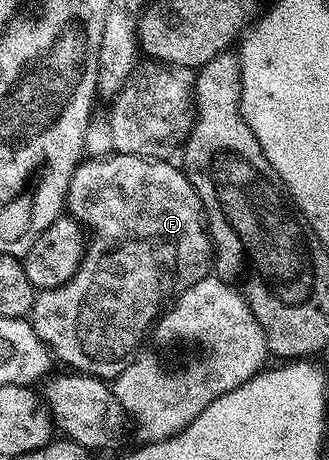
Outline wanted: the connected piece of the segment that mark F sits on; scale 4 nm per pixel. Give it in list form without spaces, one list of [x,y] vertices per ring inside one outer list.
[[[106,154],[101,158],[86,158],[78,165],[78,169],[72,174],[68,194],[66,195],[65,211],[82,226],[88,233],[88,243],[85,245],[82,261],[76,270],[76,274],[64,286],[53,288],[47,292],[39,291],[34,298],[34,308],[30,311],[29,319],[34,326],[34,332],[50,349],[55,361],[63,360],[67,369],[87,376],[97,376],[98,379],[107,382],[113,381],[115,376],[134,359],[136,353],[143,347],[148,333],[158,323],[158,317],[170,307],[171,303],[184,294],[196,282],[200,282],[212,272],[212,245],[210,234],[206,231],[204,217],[202,215],[202,203],[196,194],[196,190],[190,185],[190,180],[181,167],[178,168],[169,159],[146,160],[142,156],[123,156],[121,154]]]

